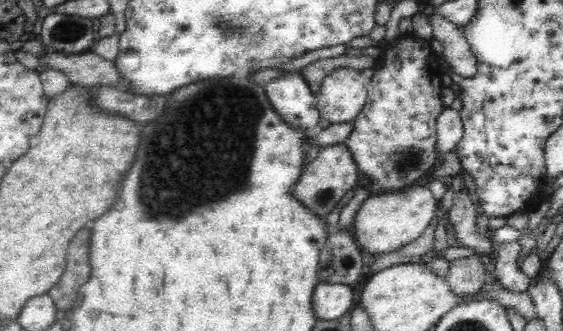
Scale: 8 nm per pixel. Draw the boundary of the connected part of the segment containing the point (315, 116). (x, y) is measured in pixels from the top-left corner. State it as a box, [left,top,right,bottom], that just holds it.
[263,72,321,129]

